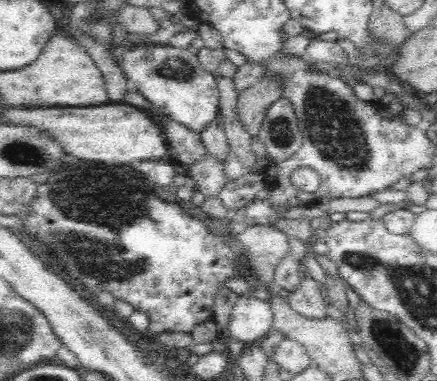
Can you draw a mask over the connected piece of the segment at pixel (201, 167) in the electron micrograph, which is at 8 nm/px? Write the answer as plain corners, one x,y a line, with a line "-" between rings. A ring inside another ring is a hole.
209,153
201,160
187,164
183,169
187,170
185,176
189,183
203,194
205,199
217,197
225,186
224,165

